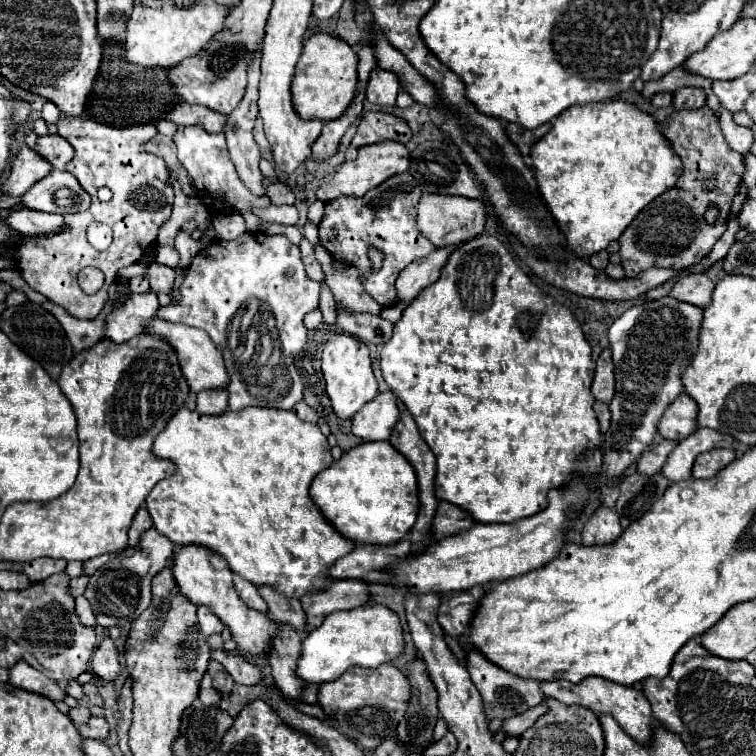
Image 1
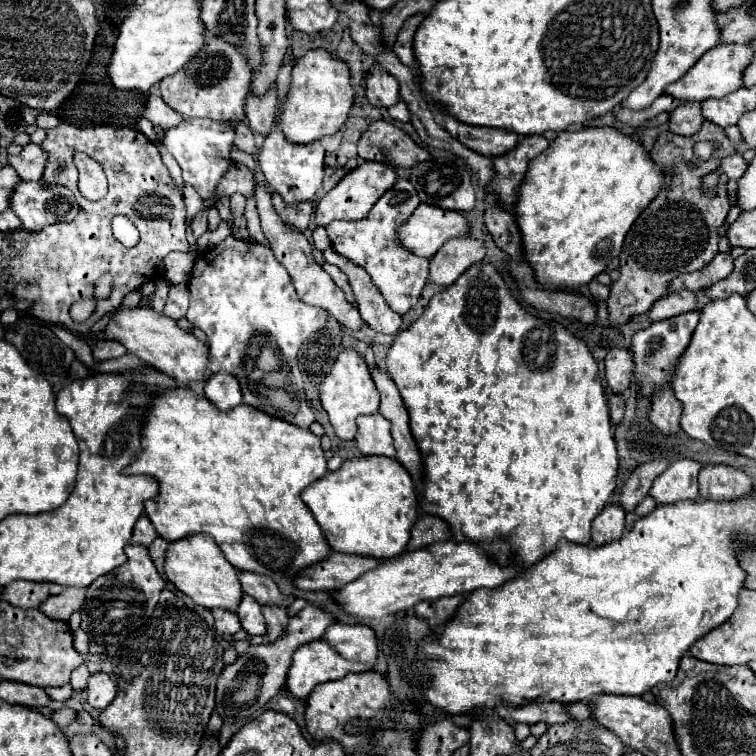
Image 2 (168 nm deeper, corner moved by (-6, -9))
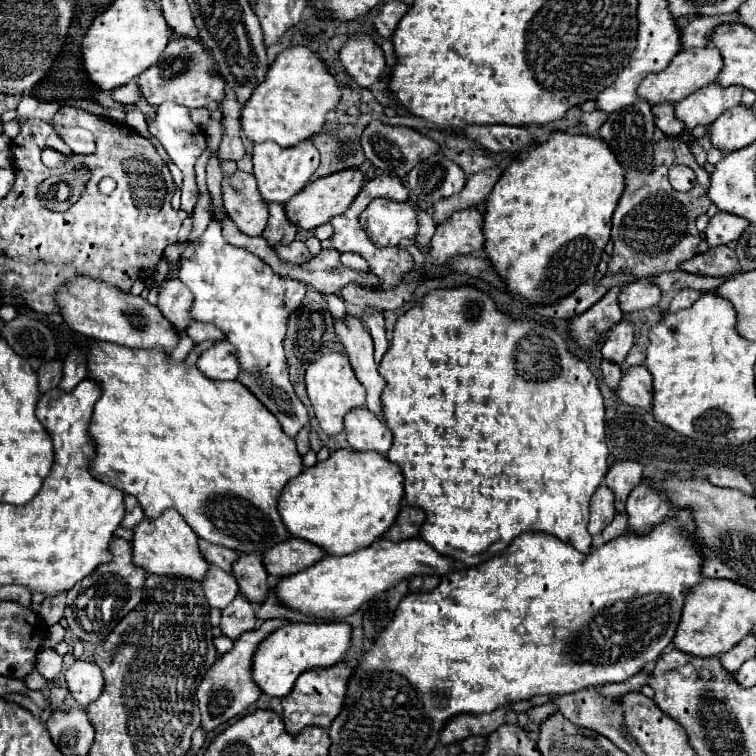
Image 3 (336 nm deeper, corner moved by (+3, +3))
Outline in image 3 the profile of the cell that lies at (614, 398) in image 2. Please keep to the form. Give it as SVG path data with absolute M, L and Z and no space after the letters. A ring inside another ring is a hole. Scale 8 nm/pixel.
M603 360L603 362L601 362L601 370L603 370L605 384L607 384L609 388L615 388L617 382L619 382L619 378L621 378L621 368L615 366L615 364L611 364L609 360Z

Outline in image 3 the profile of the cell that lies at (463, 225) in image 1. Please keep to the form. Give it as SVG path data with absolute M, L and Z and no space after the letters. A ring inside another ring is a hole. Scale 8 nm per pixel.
M371 200L359 214L359 224L375 246L397 246L403 238L417 236L417 212L407 202Z

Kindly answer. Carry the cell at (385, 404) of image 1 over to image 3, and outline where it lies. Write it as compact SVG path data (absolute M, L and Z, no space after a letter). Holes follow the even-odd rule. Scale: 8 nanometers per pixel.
M353 408L345 414L345 434L347 442L357 452L373 450L385 456L393 444L393 434L387 424L383 424L383 420L375 414L367 412L367 408Z

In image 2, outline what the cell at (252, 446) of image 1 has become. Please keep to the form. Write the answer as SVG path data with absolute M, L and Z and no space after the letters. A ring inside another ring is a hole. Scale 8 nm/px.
M180 386L180 390L164 392L152 402L142 436L142 456L124 472L132 470L134 474L158 478L160 492L146 502L146 514L166 542L176 542L190 534L210 534L238 572L270 576L280 584L292 582L298 570L318 564L332 552L318 522L300 498L308 484L328 472L326 464L320 438L310 428L296 428L248 404L218 412L204 396L198 398Z

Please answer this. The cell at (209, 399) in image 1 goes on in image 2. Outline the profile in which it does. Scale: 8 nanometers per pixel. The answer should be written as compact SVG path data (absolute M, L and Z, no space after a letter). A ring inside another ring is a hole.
M216 372L204 386L206 398L214 404L216 410L232 410L242 402L238 380L228 372Z

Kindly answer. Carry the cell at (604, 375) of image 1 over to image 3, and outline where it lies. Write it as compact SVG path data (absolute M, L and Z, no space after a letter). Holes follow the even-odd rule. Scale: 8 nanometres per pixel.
M621 320L617 326L613 326L609 332L607 332L607 340L601 348L601 354L603 358L615 362L615 364L621 364L627 356L627 352L631 350L631 346L635 344L635 336L633 336L635 328L631 322L627 320Z

